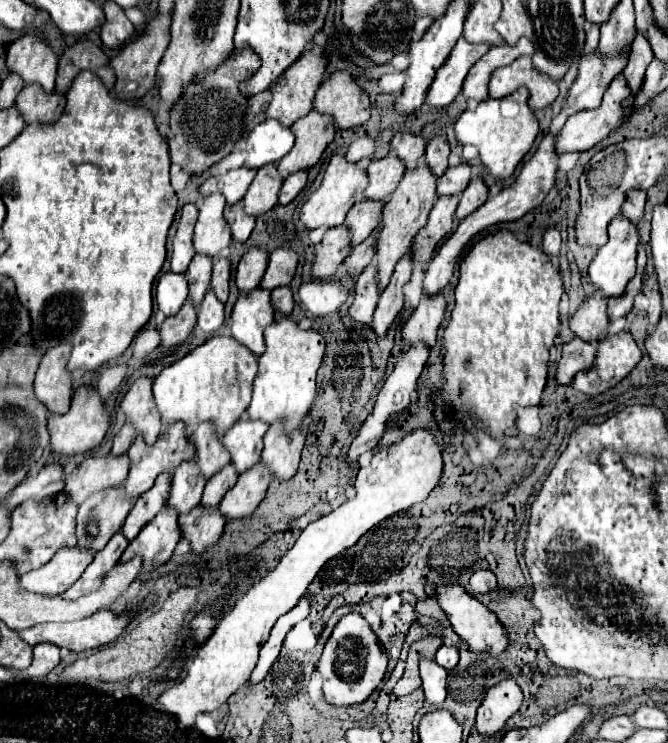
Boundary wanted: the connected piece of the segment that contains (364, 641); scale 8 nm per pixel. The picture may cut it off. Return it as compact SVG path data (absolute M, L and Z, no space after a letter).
M349 612L337 622L333 634L325 642L325 650L317 668L323 674L323 692L329 704L333 706L361 704L381 684L387 670L387 652L379 644L369 622L361 614Z

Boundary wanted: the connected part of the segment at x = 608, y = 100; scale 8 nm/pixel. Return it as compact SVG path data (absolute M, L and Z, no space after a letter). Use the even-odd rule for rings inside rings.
M617 74L613 78L613 82L609 84L605 96L603 96L603 102L599 108L593 108L593 110L581 110L581 112L575 112L567 124L561 128L561 132L557 134L557 150L559 154L567 154L571 150L577 150L577 152L583 152L583 150L589 150L593 148L597 142L601 142L603 138L607 138L617 126L621 126L625 122L625 116L629 114L629 108L623 106L625 100L629 100L633 96L633 90L627 86L627 80L623 74Z

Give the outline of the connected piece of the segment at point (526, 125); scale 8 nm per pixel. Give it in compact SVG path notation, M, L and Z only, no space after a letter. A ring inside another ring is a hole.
M519 88L503 98L489 98L479 102L475 108L469 108L461 114L455 124L457 140L465 144L473 144L479 148L481 162L489 168L495 178L509 178L523 156L531 150L539 132L537 118L529 108L529 90Z

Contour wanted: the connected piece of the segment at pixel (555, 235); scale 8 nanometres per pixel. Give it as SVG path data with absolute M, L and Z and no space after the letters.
M547 228L543 234L543 252L549 254L551 258L559 256L559 248L561 248L561 234L557 228Z

